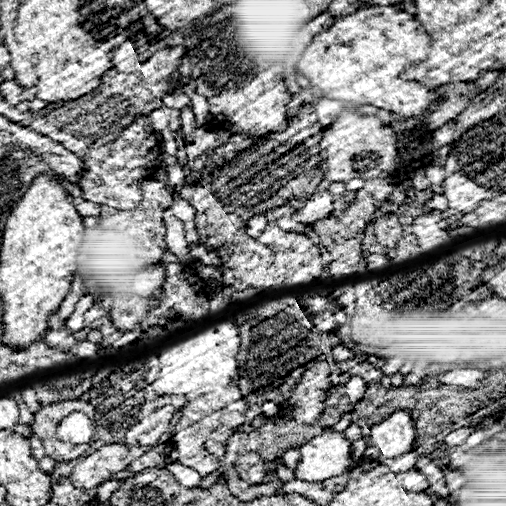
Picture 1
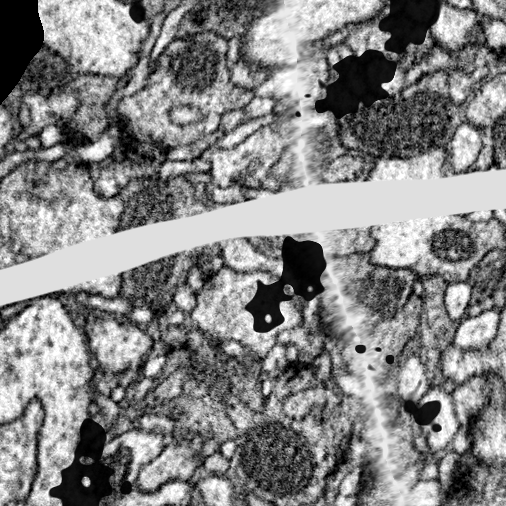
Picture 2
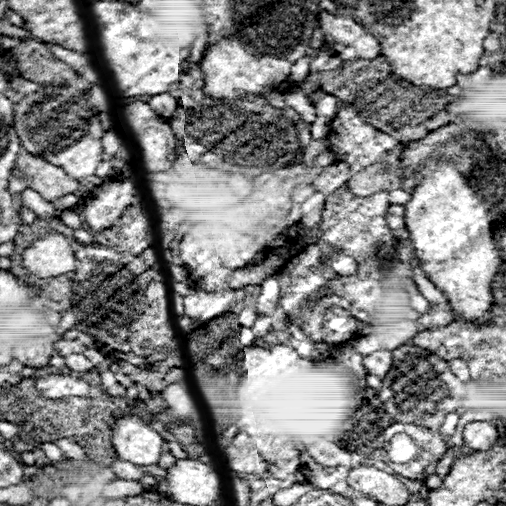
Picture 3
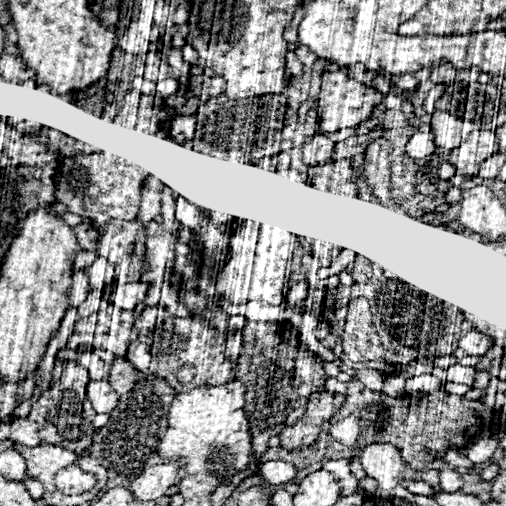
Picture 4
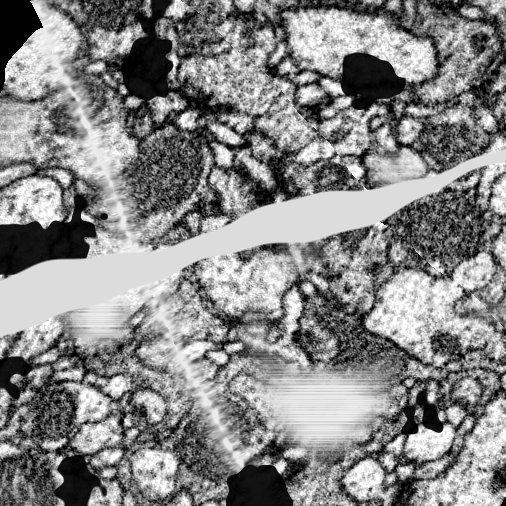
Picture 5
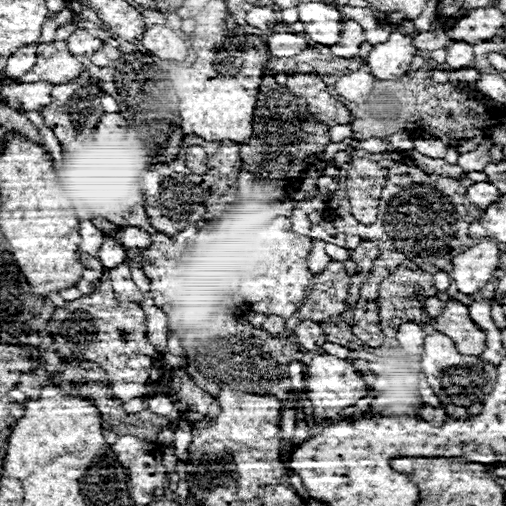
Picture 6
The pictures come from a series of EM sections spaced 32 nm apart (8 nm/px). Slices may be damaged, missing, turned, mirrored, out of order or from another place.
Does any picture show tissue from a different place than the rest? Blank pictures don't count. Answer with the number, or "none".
none

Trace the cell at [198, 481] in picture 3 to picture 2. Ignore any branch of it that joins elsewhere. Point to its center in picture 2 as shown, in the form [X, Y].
[474, 331]

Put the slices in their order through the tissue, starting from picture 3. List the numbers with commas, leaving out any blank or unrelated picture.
3, 1, 5, 4, 6, 2

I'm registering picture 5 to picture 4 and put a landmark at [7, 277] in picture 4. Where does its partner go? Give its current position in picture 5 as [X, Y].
[361, 21]

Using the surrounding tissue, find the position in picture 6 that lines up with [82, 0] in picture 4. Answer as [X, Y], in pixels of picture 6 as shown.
[73, 486]

